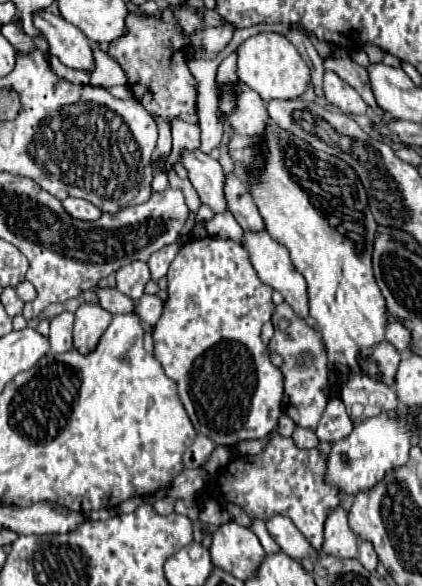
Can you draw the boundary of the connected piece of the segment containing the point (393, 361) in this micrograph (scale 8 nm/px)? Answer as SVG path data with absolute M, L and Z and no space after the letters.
M384 341L384 343L380 343L380 347L376 347L370 361L364 365L364 371L366 373L380 373L382 383L392 385L400 359L402 359L402 355L388 341Z

